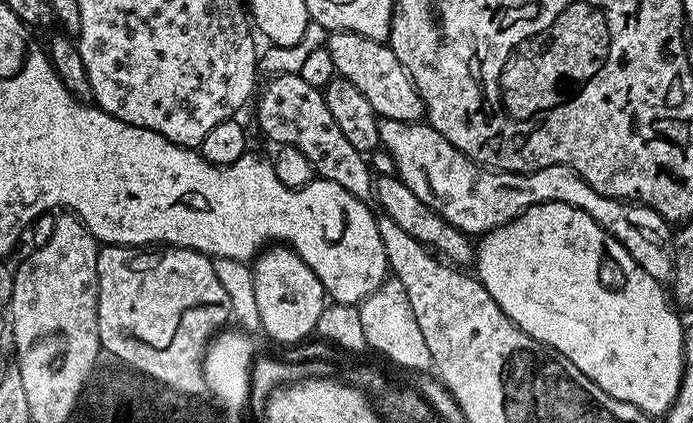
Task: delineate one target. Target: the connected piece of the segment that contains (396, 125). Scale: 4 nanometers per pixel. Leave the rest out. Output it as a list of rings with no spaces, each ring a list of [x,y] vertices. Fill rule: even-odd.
[[[380,120],[380,142],[383,151],[388,152],[390,158],[394,158],[395,175],[399,176],[402,182],[406,182],[406,186],[410,186],[410,190],[414,190],[414,194],[418,194],[418,198],[422,198],[422,202],[426,202],[426,206],[430,206],[430,210],[437,212],[446,223],[467,232],[473,238],[479,238],[486,232],[493,232],[498,226],[518,218],[530,206],[562,202],[566,206],[574,206],[590,214],[590,218],[594,218],[594,222],[598,222],[602,230],[609,232],[628,251],[630,258],[634,258],[634,262],[638,262],[638,266],[642,266],[642,270],[650,274],[650,278],[668,282],[674,275],[677,250],[673,229],[668,229],[671,228],[669,221],[664,220],[662,214],[658,214],[645,204],[637,204],[631,200],[615,200],[598,194],[598,190],[594,190],[570,166],[555,164],[542,166],[542,170],[533,172],[498,172],[494,168],[474,163],[466,154],[450,146],[450,142],[446,142],[446,138],[426,122]]]

